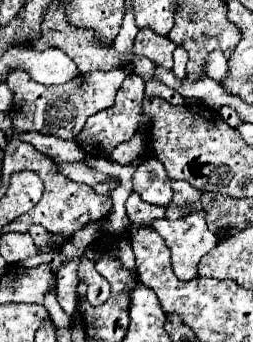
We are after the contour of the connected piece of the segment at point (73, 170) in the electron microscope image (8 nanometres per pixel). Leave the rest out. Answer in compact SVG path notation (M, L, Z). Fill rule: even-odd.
M83 160L79 162L57 162L57 168L61 174L65 174L67 178L75 180L75 182L83 182L83 184L89 184L89 186L95 186L97 182L103 182L107 180L109 176L107 174L99 174L97 170L89 168Z

